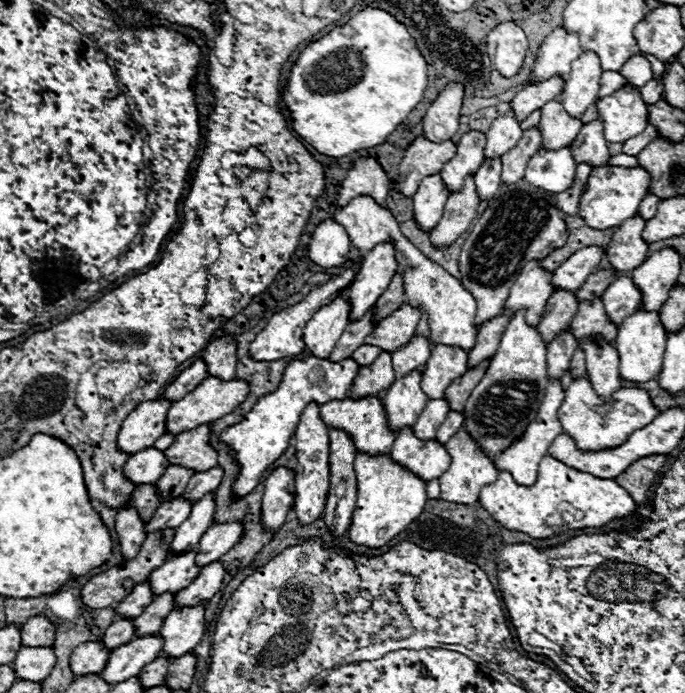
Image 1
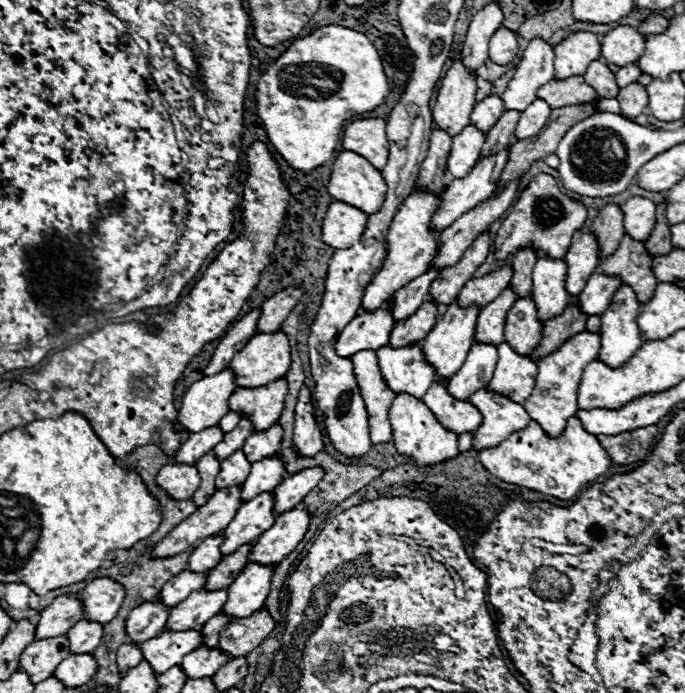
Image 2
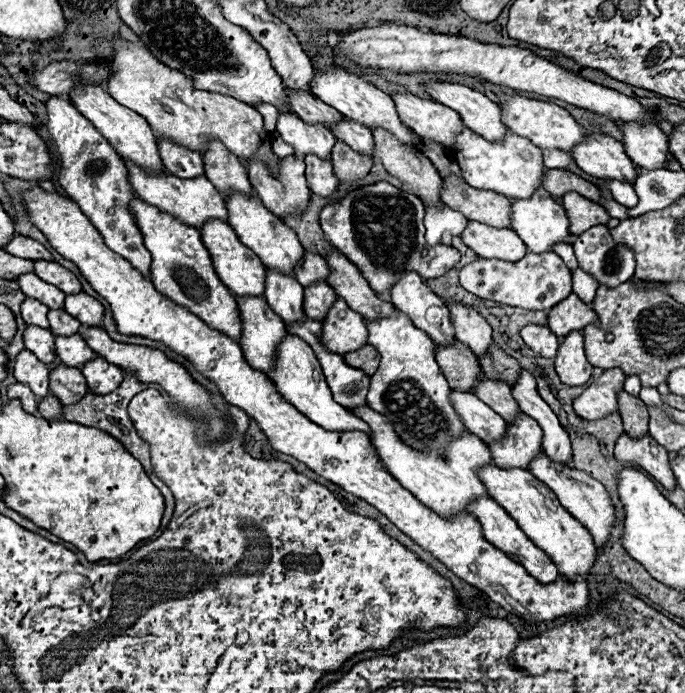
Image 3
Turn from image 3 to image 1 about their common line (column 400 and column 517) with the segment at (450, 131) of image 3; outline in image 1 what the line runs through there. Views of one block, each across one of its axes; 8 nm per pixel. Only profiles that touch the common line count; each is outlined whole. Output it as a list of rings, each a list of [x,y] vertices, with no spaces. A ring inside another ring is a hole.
[[[552,76],[550,80],[538,82],[538,84],[530,84],[524,90],[520,90],[514,100],[510,102],[510,108],[516,116],[516,120],[524,120],[528,114],[532,114],[534,110],[540,110],[546,102],[554,100],[560,96],[564,86],[564,80],[560,76]]]

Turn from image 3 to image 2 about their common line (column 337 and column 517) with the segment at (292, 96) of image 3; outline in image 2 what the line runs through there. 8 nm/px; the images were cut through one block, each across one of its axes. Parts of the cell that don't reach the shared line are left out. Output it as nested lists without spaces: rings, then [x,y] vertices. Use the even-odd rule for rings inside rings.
[[[506,110],[498,118],[498,122],[492,126],[492,130],[486,134],[486,144],[482,148],[482,156],[490,156],[490,154],[506,148],[508,142],[512,142],[512,138],[514,138],[514,130],[516,130],[518,120],[520,120],[518,110]]]

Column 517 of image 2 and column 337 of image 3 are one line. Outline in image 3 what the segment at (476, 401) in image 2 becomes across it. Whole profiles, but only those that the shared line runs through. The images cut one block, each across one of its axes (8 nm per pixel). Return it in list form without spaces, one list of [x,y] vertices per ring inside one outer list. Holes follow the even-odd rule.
[[[286,336],[284,342],[280,344],[280,352],[276,358],[276,368],[274,372],[268,374],[272,378],[272,382],[276,384],[278,392],[292,404],[296,406],[304,416],[308,416],[312,422],[316,422],[318,426],[326,428],[326,430],[334,430],[334,432],[344,432],[344,430],[360,430],[370,434],[370,426],[358,418],[356,414],[352,414],[348,408],[340,406],[338,402],[334,402],[332,392],[324,380],[322,368],[318,364],[318,358],[314,354],[314,350],[298,336]]]

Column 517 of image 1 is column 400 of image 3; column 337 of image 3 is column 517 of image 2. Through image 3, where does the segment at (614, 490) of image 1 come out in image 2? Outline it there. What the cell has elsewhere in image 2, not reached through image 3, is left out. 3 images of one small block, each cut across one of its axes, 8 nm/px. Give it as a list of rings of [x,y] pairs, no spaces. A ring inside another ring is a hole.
[[[576,416],[566,422],[566,430],[558,438],[550,438],[540,424],[532,420],[524,430],[510,434],[498,446],[480,450],[480,460],[484,468],[494,472],[494,476],[500,476],[500,480],[544,492],[560,500],[574,498],[584,484],[602,476],[612,462],[598,438],[588,434]]]

